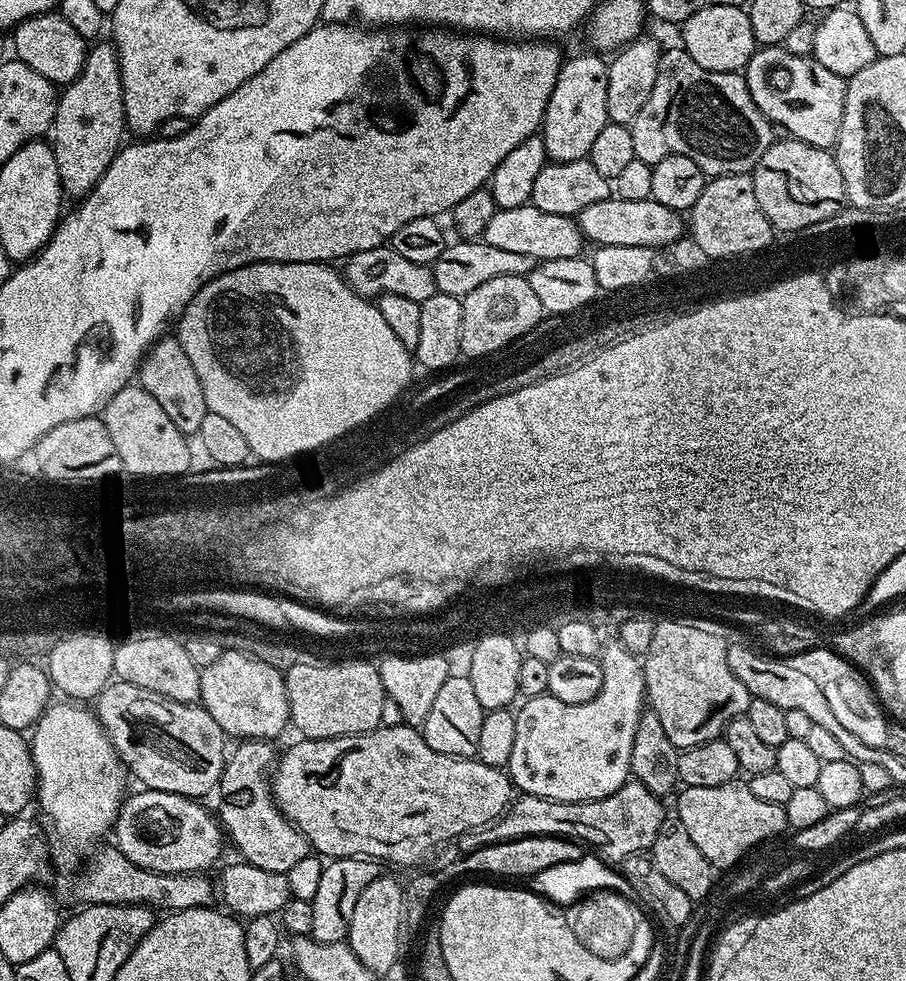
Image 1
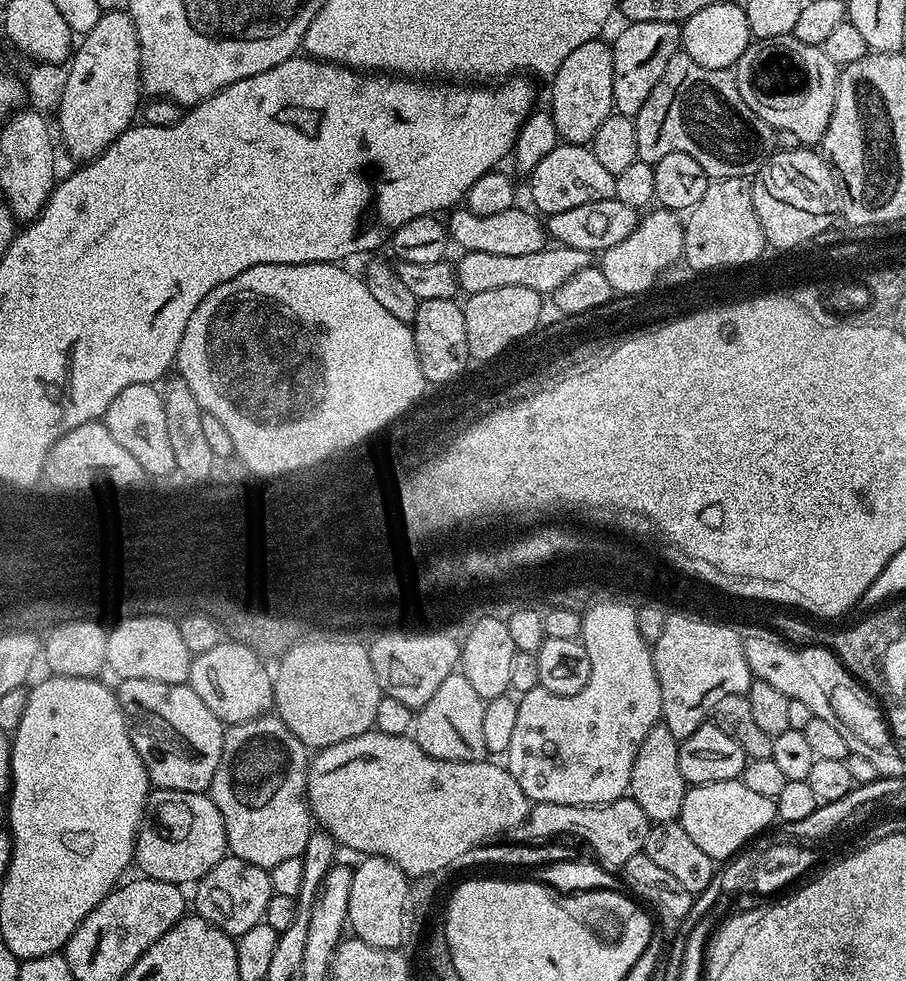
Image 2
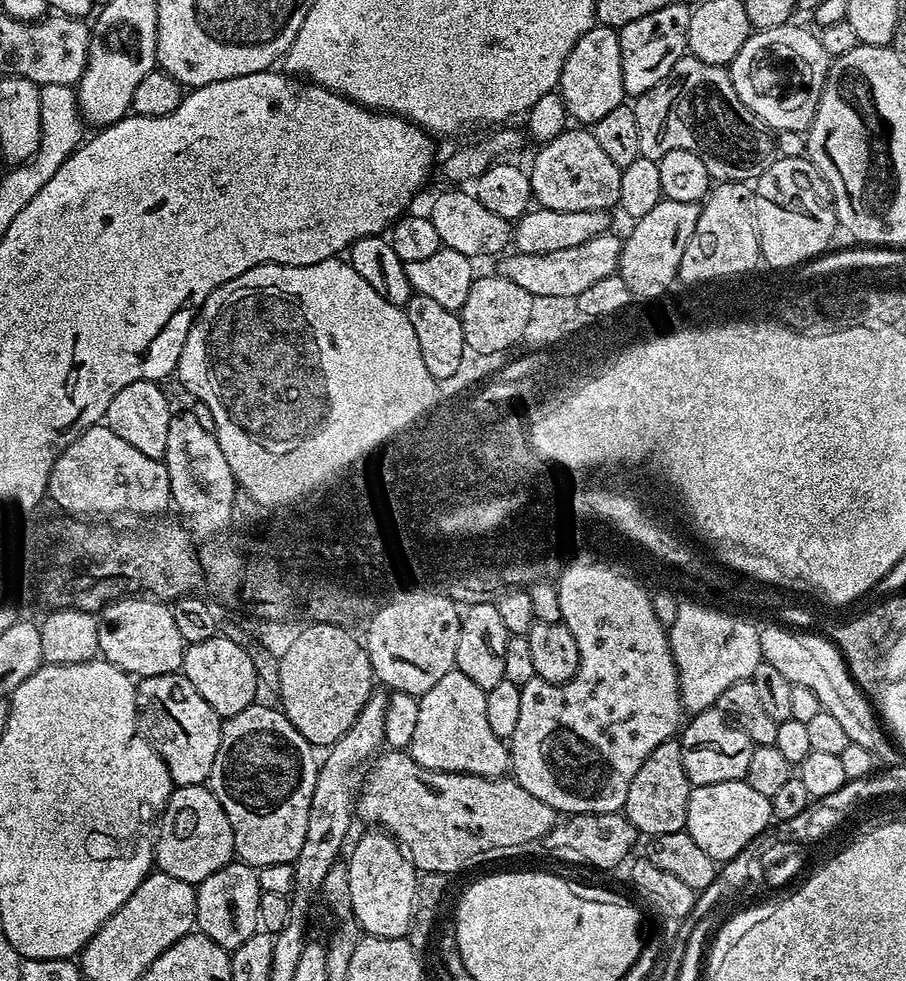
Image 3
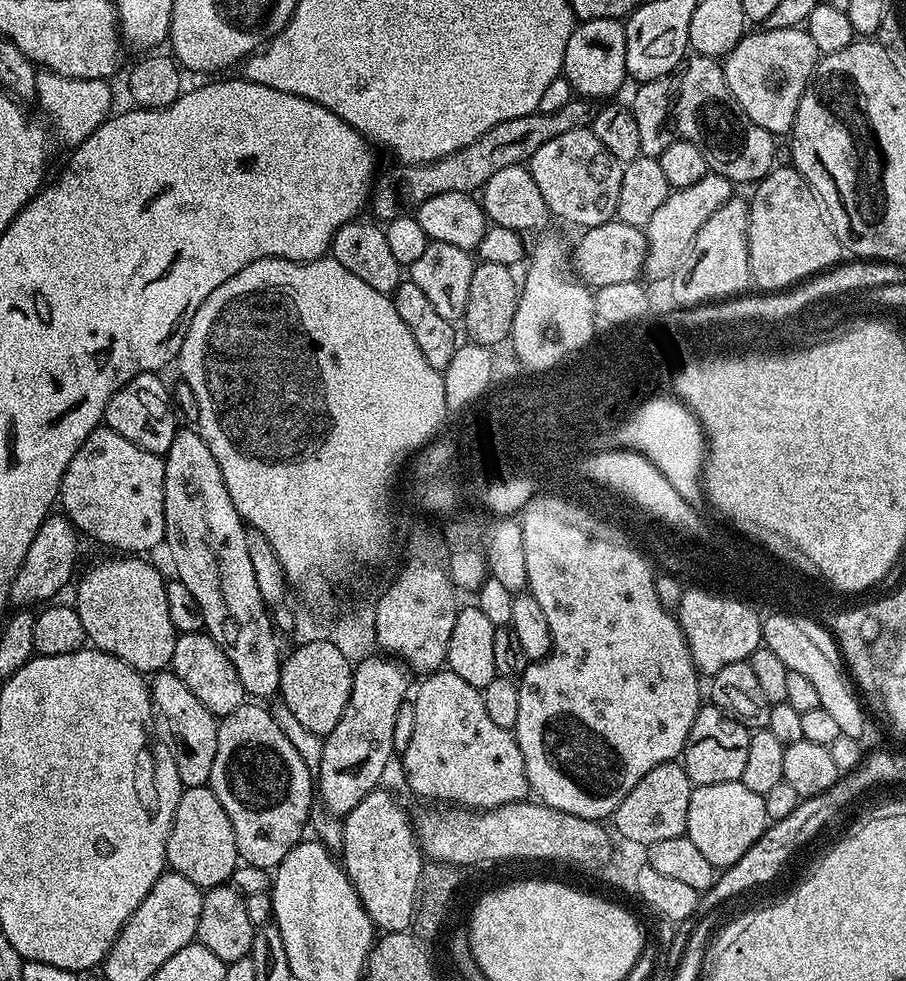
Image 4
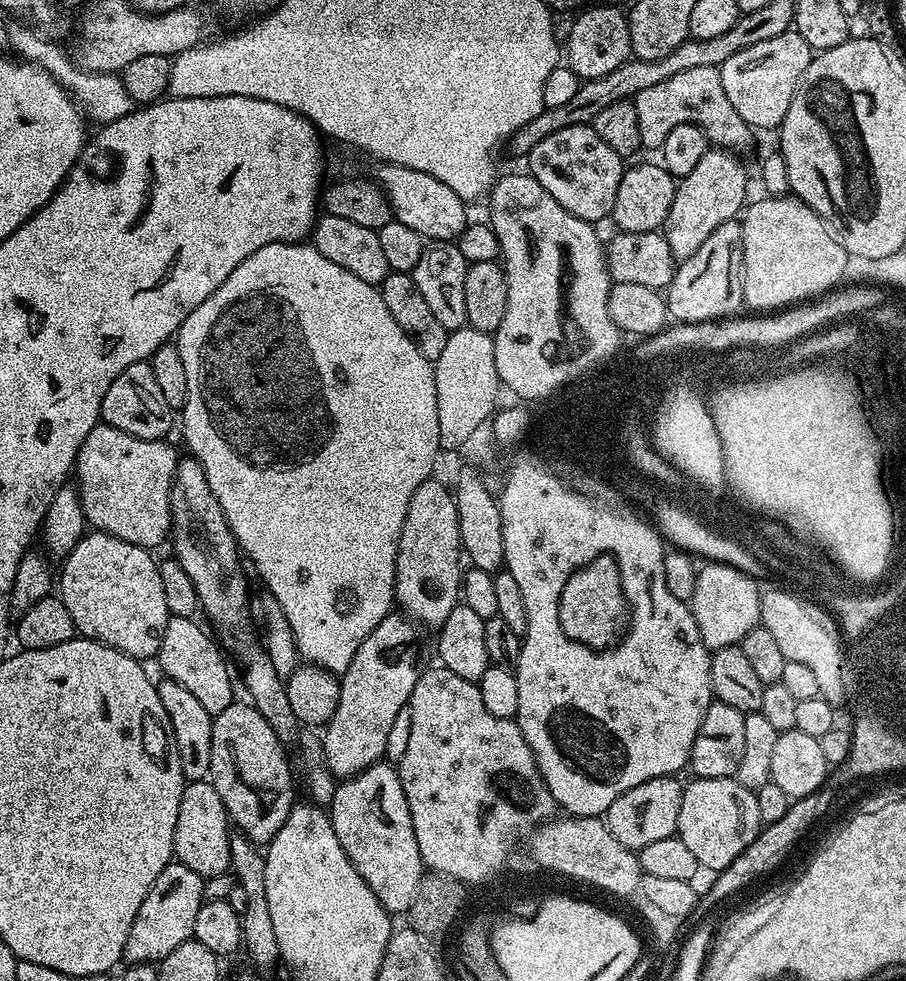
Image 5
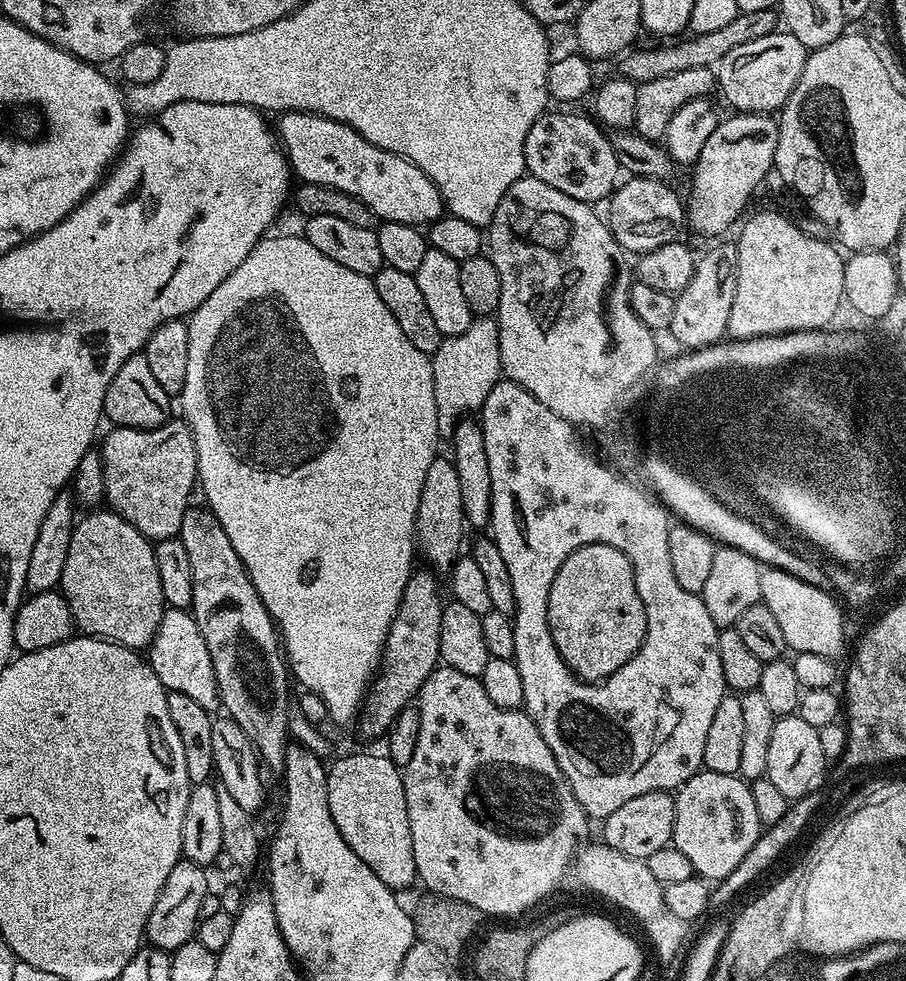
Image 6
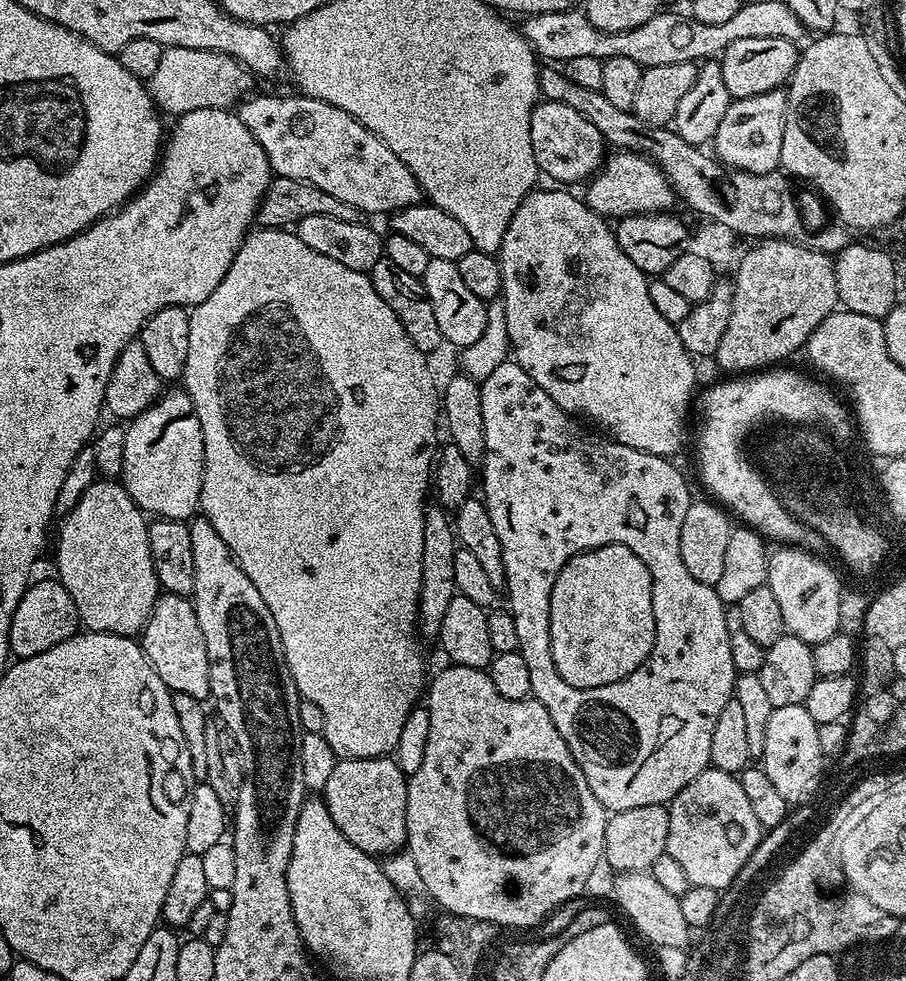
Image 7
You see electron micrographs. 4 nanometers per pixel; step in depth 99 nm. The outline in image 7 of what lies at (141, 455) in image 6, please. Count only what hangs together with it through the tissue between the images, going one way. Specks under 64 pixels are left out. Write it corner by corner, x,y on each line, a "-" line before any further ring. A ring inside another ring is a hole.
165,391
145,412
127,421
119,479
145,514
165,520
192,520
200,507
203,477
202,426
187,392

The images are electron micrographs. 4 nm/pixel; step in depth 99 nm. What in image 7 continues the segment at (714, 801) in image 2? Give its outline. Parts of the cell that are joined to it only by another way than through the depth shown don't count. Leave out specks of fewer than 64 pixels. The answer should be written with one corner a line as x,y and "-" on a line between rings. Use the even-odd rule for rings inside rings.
709,766
670,801
667,809
670,814
670,834
666,838
667,852
670,858
675,858
682,865
692,887
710,886
717,890
731,888
742,866
746,866
750,854
754,854
762,835
758,818
754,818
754,810
742,791
739,779
733,773

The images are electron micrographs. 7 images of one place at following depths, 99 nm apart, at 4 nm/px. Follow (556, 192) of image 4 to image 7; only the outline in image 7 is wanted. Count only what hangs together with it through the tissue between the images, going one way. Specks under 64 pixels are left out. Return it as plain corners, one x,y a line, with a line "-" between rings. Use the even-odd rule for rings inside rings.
544,100
537,103
530,118
530,142
537,169
543,175
545,172
552,179
549,181
560,186
576,186
572,184
578,183
579,180
587,181
599,172
601,164
606,159
606,145
602,134
598,134
597,128
590,122
586,122
586,118
582,118
582,114
578,114
578,110
573,110
571,106
562,106
562,102

